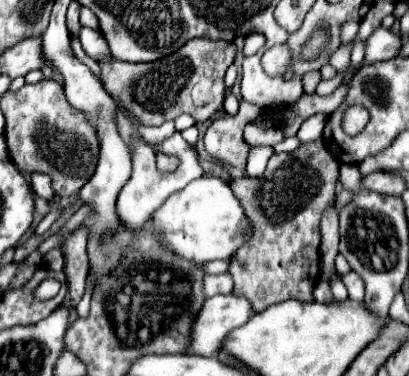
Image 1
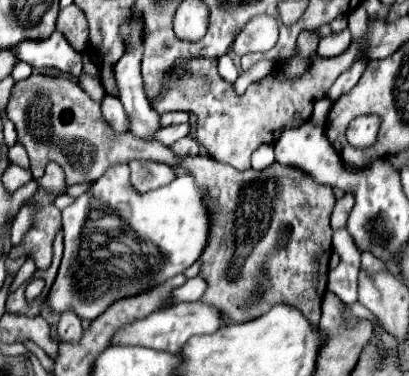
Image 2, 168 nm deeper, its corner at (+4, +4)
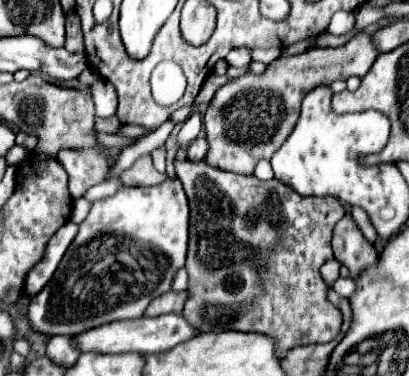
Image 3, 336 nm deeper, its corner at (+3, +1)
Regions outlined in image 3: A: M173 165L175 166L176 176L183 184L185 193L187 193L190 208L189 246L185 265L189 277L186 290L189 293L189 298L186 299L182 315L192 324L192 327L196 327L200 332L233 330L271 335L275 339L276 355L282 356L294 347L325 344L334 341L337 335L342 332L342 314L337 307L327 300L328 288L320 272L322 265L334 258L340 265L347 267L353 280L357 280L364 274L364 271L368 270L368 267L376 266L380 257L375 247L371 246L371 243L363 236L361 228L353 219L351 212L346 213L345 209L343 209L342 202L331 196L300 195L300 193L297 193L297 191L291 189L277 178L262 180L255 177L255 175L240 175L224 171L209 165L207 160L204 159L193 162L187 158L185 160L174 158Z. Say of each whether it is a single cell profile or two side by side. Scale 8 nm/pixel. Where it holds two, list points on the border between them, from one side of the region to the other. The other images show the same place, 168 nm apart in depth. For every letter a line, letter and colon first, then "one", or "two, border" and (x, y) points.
A: two, border (345, 212), (331, 231), (332, 253), (334, 257)

